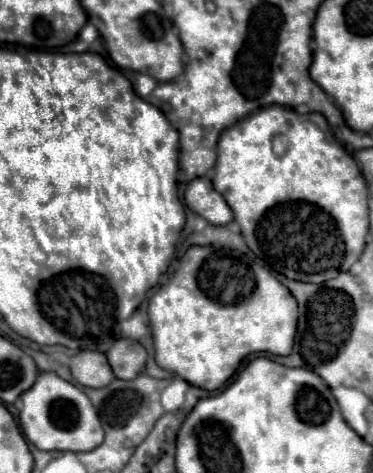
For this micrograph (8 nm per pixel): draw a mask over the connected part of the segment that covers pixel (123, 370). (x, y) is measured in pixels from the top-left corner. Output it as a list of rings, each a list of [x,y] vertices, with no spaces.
[[[116,339],[106,357],[118,379],[134,379],[146,363],[146,349],[134,339]]]

